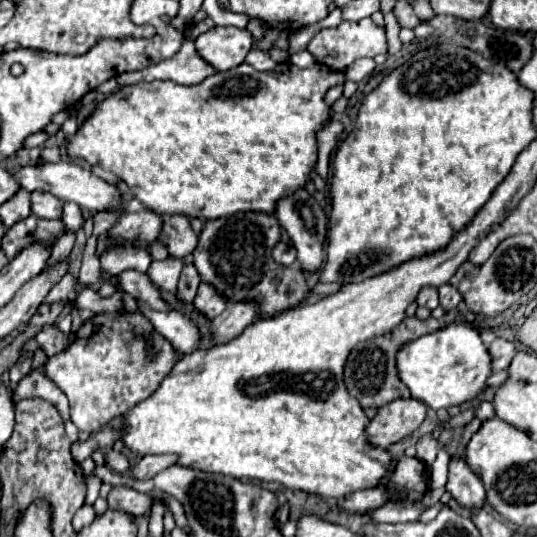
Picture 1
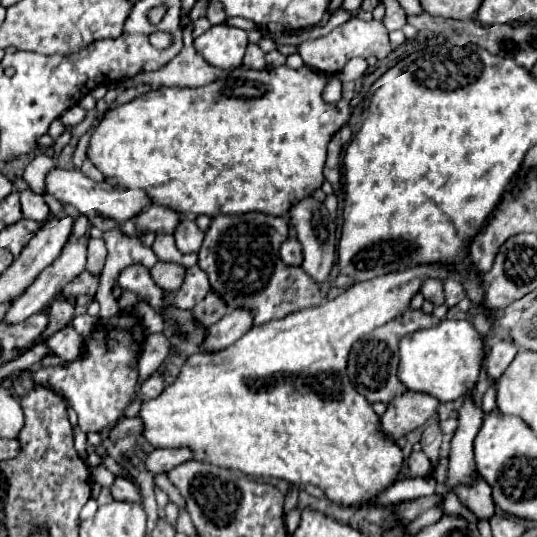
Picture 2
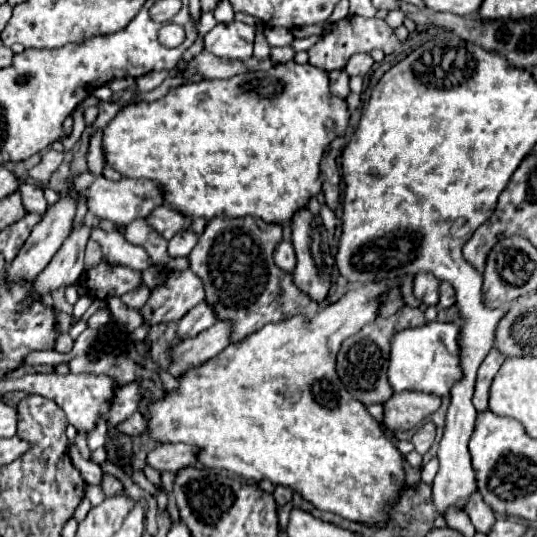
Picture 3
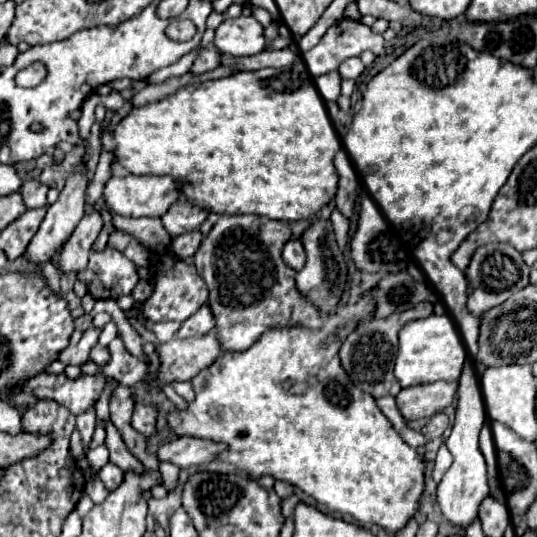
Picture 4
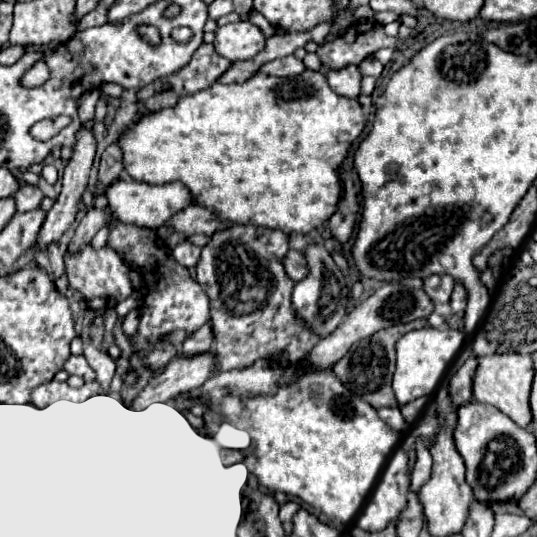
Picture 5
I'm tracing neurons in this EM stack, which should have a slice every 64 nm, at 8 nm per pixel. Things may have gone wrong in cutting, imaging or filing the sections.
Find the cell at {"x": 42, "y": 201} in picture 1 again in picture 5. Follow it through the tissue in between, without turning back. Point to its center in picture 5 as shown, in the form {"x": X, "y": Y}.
{"x": 29, "y": 198}

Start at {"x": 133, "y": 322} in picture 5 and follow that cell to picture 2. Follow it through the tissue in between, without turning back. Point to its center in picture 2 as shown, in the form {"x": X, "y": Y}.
{"x": 239, "y": 321}

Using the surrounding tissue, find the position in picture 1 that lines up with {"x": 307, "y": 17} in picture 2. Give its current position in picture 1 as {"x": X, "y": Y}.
{"x": 313, "y": 14}

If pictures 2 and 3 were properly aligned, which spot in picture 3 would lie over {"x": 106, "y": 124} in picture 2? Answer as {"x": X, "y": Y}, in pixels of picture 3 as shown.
{"x": 112, "y": 121}

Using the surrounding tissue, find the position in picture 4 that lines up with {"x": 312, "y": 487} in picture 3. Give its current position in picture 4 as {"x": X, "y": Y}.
{"x": 321, "y": 483}

